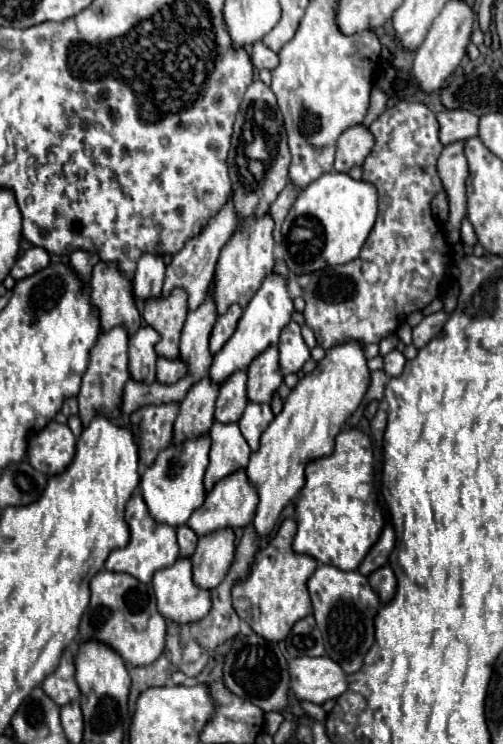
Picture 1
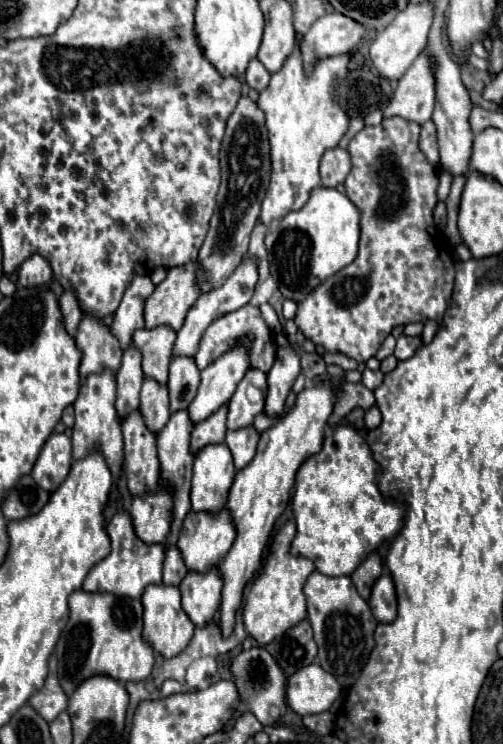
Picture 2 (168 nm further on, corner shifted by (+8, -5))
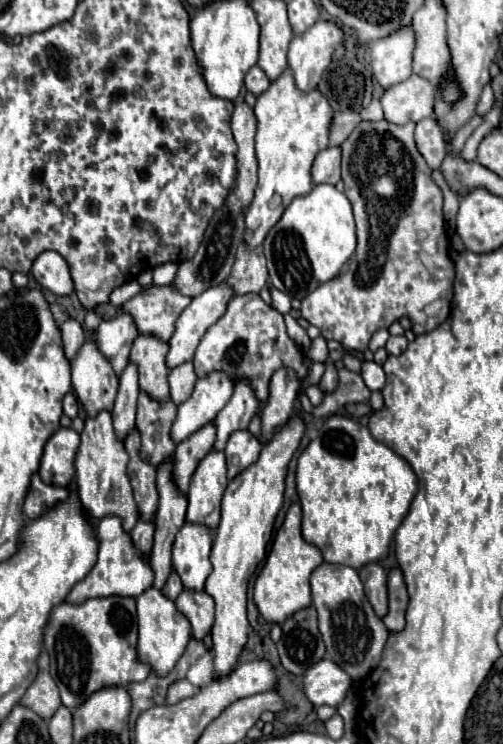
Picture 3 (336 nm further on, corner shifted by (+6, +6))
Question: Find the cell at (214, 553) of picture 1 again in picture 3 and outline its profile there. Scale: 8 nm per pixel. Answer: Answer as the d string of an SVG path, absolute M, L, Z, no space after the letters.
M184 589L176 597L176 605L188 617L192 625L192 635L196 639L204 639L214 623L214 599L206 591Z

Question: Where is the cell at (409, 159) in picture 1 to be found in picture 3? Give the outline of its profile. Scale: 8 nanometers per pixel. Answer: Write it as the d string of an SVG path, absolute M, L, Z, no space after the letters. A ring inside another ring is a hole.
M386 119L362 121L342 143L342 181L346 187L344 193L354 209L358 249L334 279L322 283L316 291L302 299L300 313L310 325L320 329L324 339L336 339L348 349L366 351L372 335L378 329L388 329L402 315L410 317L414 333L418 335L432 331L450 315L448 299L452 299L454 261L448 253L448 235L442 217L442 191L432 179L432 169L418 153L414 127L416 123L412 121L410 125L390 125ZM426 257L434 259L434 273L426 269Z

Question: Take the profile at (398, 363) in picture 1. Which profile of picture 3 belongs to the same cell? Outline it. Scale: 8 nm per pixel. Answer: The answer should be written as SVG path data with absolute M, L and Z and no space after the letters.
M362 361L362 379L368 389L376 391L384 387L384 369L374 361Z

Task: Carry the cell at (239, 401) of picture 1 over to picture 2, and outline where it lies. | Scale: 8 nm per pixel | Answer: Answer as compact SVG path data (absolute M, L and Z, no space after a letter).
M222 406L210 418L194 426L192 440L190 440L190 452L198 454L208 444L222 444L224 436L226 436L226 406Z

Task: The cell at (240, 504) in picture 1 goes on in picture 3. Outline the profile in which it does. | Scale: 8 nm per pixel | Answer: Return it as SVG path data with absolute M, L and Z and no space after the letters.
M186 521L178 531L172 547L172 565L182 577L184 587L204 589L204 581L212 569L210 565L212 529Z

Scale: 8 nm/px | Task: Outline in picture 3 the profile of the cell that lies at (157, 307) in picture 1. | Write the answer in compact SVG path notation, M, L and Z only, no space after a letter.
M140 333L132 345L130 361L138 365L140 389L154 399L168 399L168 343L154 335Z

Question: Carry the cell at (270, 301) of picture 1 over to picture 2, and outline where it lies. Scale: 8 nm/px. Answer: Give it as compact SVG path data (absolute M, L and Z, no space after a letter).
M240 342L224 356L220 356L214 364L210 364L206 370L202 370L198 394L188 406L190 420L198 424L212 416L220 406L228 404L248 368L248 346Z

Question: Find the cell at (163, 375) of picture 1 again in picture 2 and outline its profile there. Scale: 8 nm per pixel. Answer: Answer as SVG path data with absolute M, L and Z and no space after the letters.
M146 378L142 384L140 392L140 414L152 434L158 434L168 418L170 418L170 408L168 408L168 398L164 398L166 386L160 386L156 380Z

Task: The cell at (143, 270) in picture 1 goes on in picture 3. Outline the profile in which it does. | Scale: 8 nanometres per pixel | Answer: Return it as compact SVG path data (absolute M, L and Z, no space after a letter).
M118 313L110 319L104 319L96 329L96 343L100 351L110 359L118 375L128 365L128 355L136 335L138 329L128 313Z

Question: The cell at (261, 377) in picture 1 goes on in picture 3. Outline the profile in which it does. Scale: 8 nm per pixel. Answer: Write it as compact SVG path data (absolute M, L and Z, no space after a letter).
M238 379L234 393L226 407L216 415L214 423L218 429L218 437L214 449L224 449L228 437L238 429L248 429L250 419L260 411L260 401L254 393L254 387L248 385L248 379Z

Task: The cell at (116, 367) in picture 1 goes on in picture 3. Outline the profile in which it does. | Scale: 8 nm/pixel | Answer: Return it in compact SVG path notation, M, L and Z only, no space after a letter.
M100 411L96 417L84 419L84 431L80 433L80 449L76 453L76 485L80 501L92 517L102 519L106 515L118 515L122 517L124 529L132 531L138 521L138 507L132 497L132 487L126 473L128 459L130 457L124 449L124 443L116 437L116 431L112 427L110 411Z

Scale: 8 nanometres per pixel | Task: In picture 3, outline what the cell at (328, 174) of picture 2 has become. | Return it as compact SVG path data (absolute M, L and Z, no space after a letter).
M326 147L312 165L312 181L318 183L338 183L340 181L340 161L342 161L342 149L340 147Z

